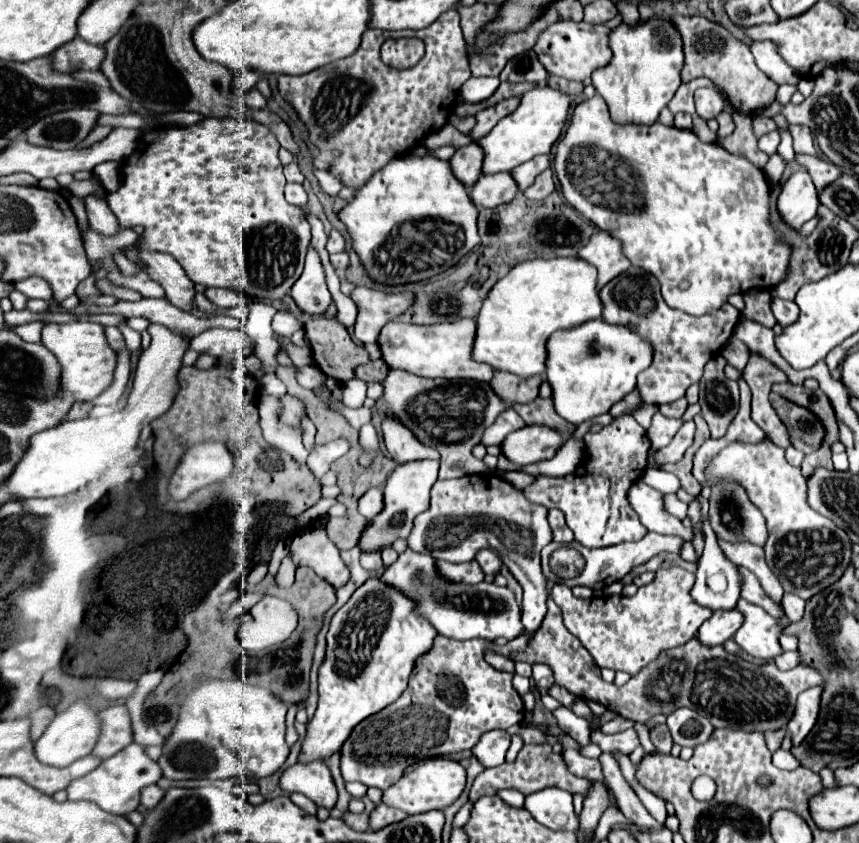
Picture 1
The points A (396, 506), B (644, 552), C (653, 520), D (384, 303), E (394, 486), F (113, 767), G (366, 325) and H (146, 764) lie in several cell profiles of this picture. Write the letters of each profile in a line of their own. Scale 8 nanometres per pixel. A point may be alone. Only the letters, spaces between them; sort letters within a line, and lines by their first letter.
A E
B
C
D G
F H

